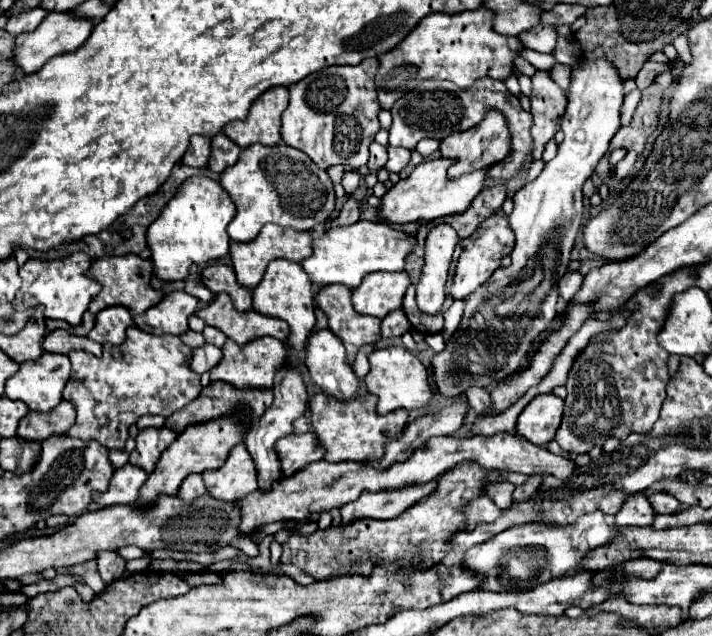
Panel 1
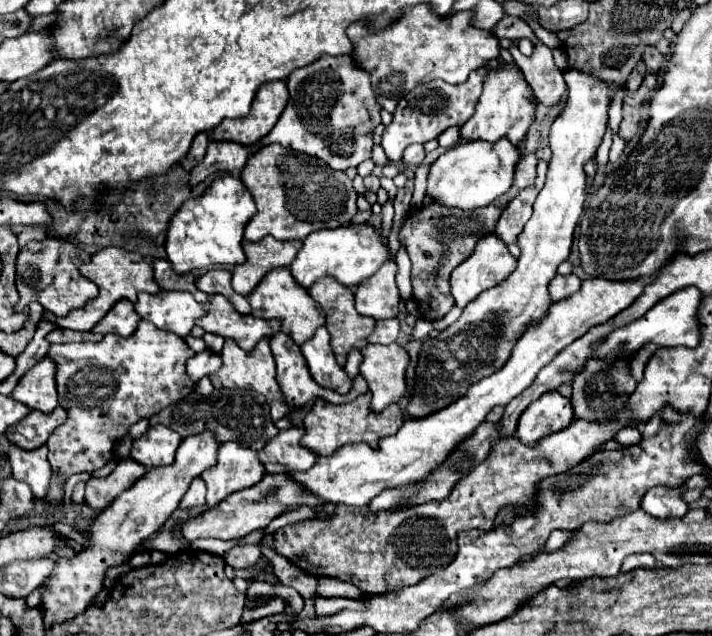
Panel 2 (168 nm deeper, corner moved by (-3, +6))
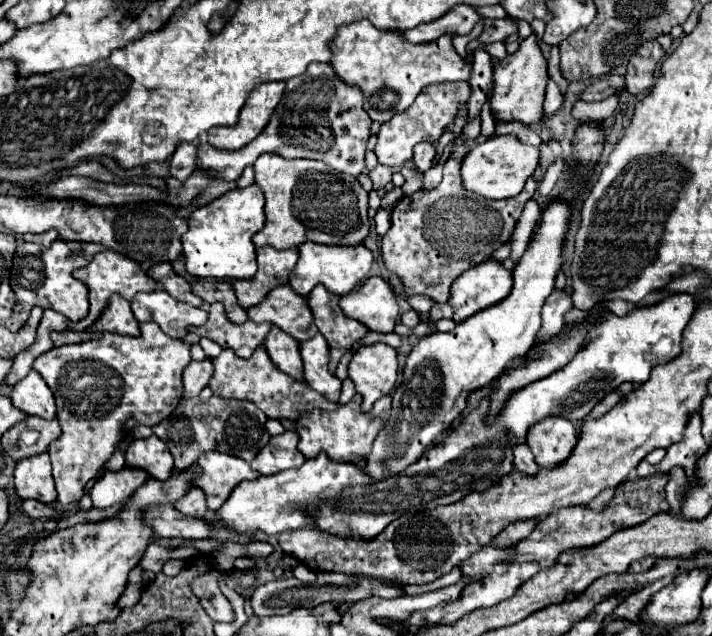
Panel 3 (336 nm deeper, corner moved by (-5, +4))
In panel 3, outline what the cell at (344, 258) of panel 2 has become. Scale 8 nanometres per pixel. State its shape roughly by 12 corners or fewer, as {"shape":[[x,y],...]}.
{"shape":[[364,245],[298,247],[290,287],[342,297],[372,267]]}

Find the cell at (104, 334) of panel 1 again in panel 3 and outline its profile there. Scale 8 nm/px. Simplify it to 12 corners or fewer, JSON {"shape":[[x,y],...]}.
{"shape":[[112,295],[92,331],[140,335],[130,303]]}

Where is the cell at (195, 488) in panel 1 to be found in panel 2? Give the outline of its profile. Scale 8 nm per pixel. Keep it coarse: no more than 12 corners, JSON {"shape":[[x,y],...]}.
{"shape":[[196,477],[180,501],[182,509],[202,507],[206,485]]}

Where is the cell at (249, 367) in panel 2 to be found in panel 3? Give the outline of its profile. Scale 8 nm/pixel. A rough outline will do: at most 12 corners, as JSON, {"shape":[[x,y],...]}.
{"shape":[[260,345],[250,359],[224,349],[210,389],[246,399],[270,419],[338,403],[276,371]]}

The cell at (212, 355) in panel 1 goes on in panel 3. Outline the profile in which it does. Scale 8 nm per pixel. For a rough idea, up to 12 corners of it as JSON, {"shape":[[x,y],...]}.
{"shape":[[210,359],[184,369],[184,397],[198,397],[212,377]]}

